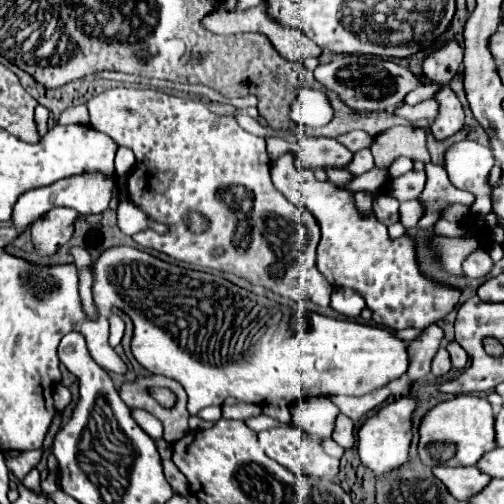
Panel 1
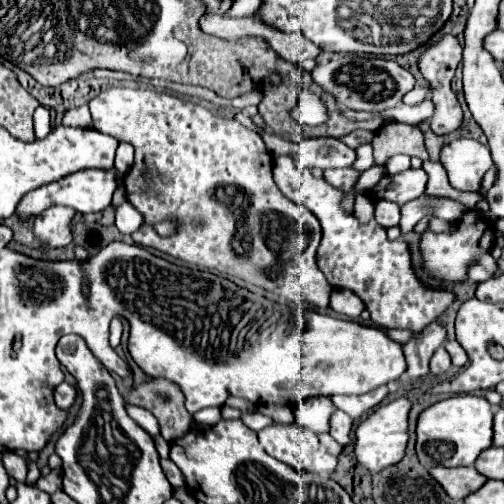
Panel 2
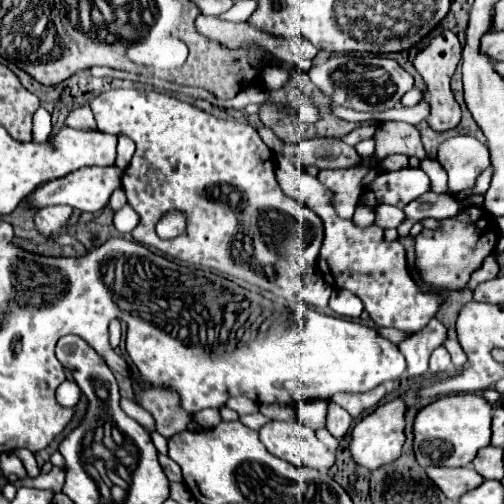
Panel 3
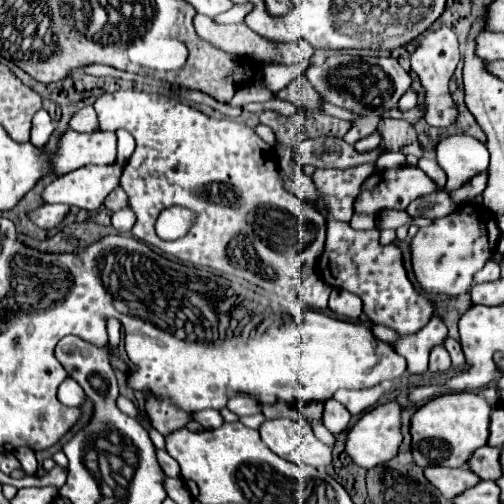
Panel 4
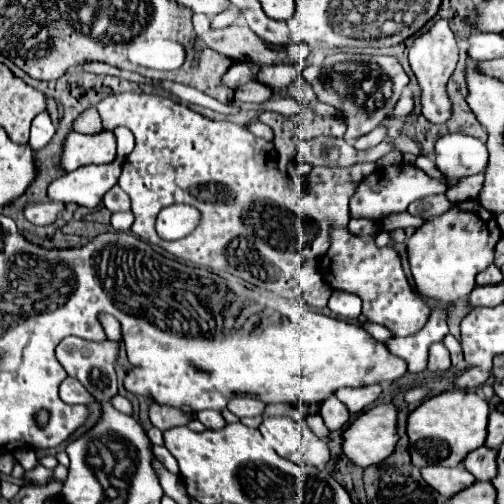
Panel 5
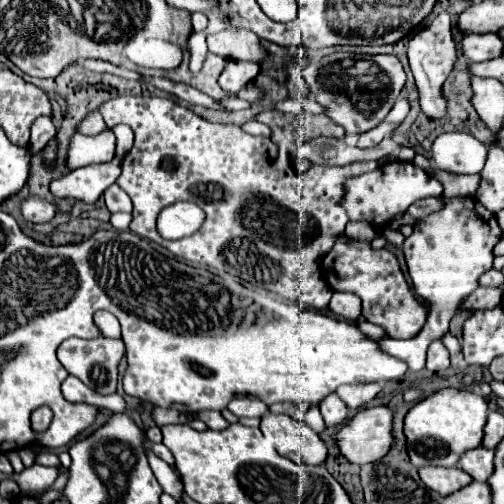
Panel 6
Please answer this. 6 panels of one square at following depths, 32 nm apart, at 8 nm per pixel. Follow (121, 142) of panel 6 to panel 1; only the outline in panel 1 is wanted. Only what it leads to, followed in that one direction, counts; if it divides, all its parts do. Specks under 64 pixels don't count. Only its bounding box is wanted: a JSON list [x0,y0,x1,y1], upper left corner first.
[116,146,134,178]

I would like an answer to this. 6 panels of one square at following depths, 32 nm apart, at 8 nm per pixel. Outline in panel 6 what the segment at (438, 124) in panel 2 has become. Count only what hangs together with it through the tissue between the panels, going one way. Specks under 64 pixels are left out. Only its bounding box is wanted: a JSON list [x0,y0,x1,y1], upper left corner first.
[408,12,456,118]

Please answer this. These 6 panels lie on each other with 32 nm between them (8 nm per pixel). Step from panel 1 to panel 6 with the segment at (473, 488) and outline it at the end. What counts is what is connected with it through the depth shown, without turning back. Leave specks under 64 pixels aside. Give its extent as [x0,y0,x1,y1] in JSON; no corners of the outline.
[418,466,472,496]

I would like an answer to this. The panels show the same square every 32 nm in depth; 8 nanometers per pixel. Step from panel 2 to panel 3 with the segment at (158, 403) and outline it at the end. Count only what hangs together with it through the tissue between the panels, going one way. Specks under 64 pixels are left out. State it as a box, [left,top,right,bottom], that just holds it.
[136,388,192,438]

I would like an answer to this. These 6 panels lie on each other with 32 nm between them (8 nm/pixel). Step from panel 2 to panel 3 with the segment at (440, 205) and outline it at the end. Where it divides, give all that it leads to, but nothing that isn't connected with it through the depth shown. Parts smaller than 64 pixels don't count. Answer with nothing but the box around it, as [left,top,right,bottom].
[398,192,462,238]

